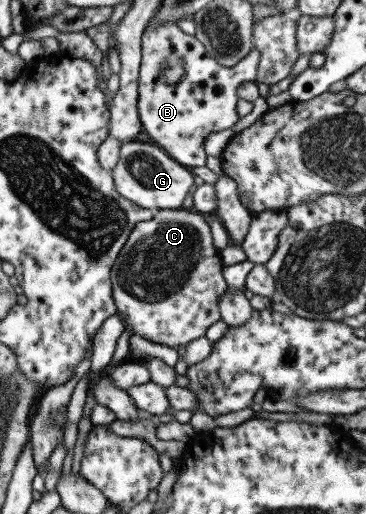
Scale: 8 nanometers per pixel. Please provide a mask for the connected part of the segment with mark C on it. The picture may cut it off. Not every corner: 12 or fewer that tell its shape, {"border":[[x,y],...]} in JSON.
{"border":[[192,210],[140,221],[111,268],[133,333],[181,349],[228,285]]}

